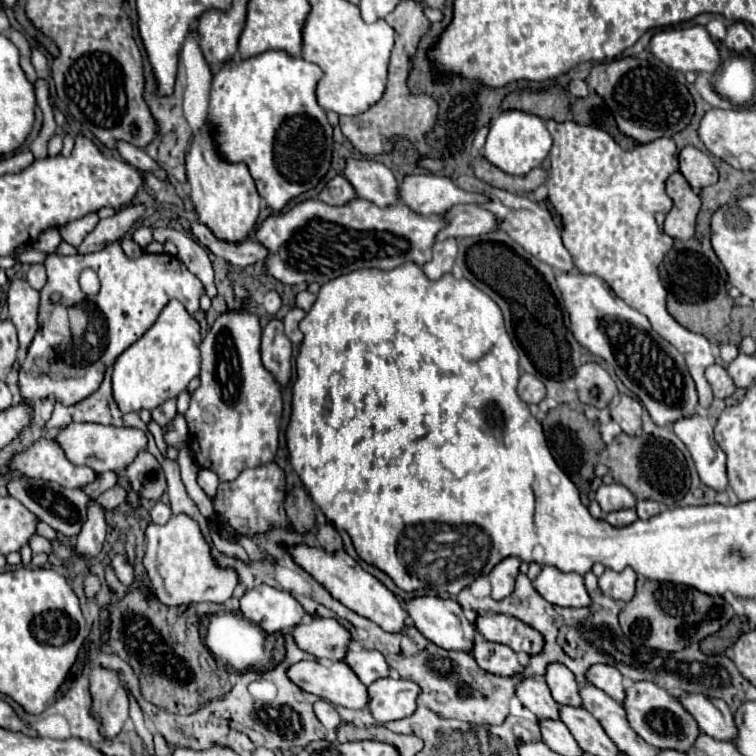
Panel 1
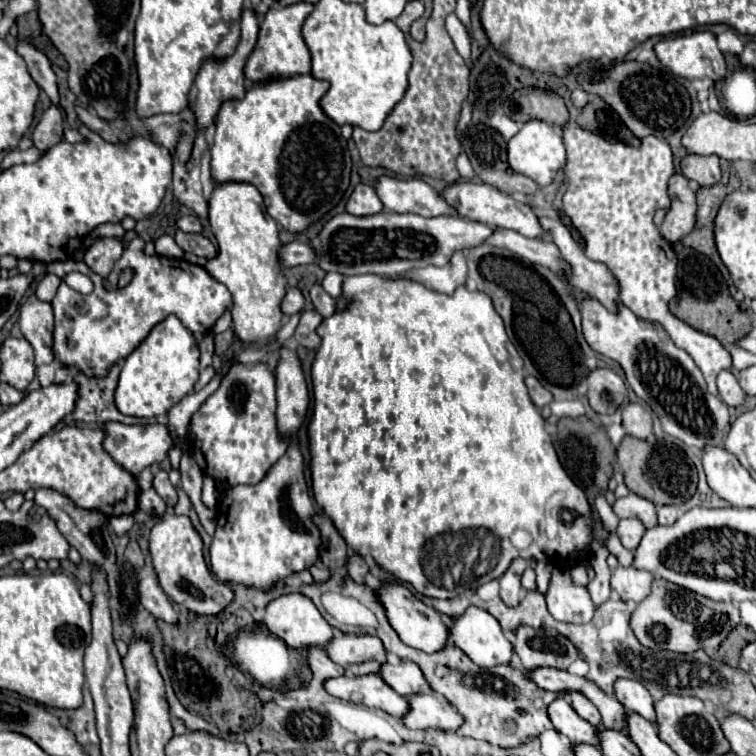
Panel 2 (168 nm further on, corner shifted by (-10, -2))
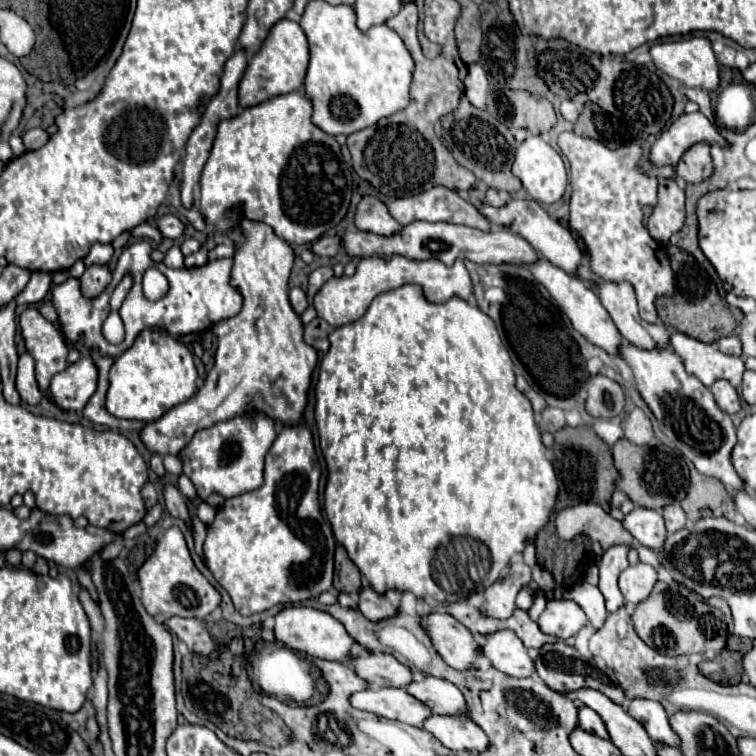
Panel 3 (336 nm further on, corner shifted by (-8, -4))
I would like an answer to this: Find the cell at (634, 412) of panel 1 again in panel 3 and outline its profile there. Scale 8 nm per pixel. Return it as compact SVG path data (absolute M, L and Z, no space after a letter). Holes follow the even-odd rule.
M632 409L628 413L628 419L626 419L626 425L624 425L624 437L636 445L646 445L652 437L654 437L654 431L652 431L652 423L650 419L644 415L642 409Z

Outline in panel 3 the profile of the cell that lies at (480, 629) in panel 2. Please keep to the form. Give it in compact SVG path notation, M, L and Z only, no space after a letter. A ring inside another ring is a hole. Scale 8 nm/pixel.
M498 631L486 637L486 645L482 647L482 655L490 659L490 663L512 677L534 677L536 667L534 659L528 655L524 643L516 637L514 631Z

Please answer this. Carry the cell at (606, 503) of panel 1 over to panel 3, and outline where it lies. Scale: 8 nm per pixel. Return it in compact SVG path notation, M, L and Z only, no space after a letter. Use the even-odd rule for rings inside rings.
M636 507L632 513L624 517L624 529L644 547L654 551L662 551L662 543L666 541L666 527L660 511Z

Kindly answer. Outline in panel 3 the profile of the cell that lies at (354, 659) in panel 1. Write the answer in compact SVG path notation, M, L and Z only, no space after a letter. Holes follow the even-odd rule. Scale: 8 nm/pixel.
M430 675L414 681L412 685L406 687L406 691L420 699L422 703L426 703L434 715L450 715L462 719L468 717L466 699L462 691L444 679L436 679Z

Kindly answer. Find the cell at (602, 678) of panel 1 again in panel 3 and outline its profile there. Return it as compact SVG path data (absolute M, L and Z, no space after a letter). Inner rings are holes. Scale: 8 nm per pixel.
M632 699L628 705L628 713L644 725L644 729L654 741L666 743L666 747L678 747L678 735L674 735L660 701Z

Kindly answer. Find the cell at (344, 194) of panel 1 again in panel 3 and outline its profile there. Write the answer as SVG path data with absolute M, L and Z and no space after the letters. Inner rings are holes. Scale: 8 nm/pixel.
M366 195L356 211L356 229L386 237L402 231L402 225L388 213L386 205L380 199Z

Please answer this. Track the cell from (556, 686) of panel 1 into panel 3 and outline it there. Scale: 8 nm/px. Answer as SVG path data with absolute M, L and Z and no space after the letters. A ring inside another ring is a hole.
M582 707L582 709L580 709L580 713L578 713L578 725L580 725L584 731L588 731L588 733L594 733L594 735L598 735L598 737L602 737L602 739L608 739L608 731L606 731L604 721L602 721L600 715L598 715L594 709L590 709L590 707Z

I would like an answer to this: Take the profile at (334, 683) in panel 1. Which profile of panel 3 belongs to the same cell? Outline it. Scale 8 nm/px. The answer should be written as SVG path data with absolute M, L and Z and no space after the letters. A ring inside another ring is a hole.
M394 687L366 689L360 693L354 693L350 697L350 703L360 711L368 711L378 717L400 721L412 727L422 727L422 723L432 715L430 707L414 699L404 687L402 689L394 689Z

